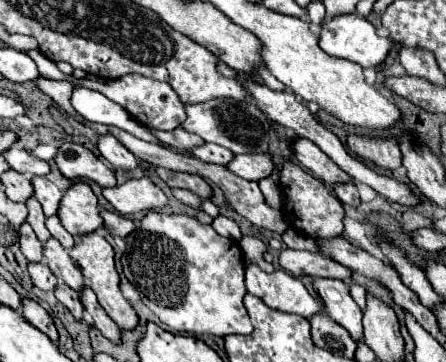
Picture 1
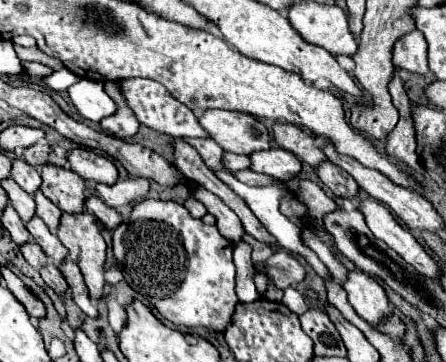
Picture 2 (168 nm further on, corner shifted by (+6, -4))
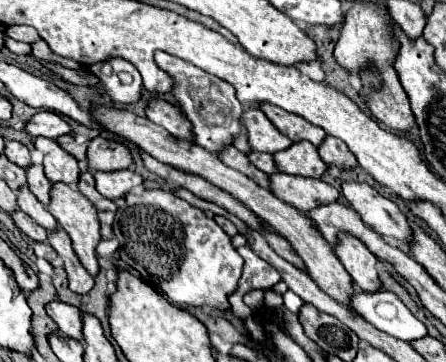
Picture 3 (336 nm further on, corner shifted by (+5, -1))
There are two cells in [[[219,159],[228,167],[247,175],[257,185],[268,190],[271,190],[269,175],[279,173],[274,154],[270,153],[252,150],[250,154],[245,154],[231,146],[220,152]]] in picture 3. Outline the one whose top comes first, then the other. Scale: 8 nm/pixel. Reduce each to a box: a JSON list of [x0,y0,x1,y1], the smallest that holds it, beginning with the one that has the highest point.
[[219,146,271,190],[247,150,279,176]]

